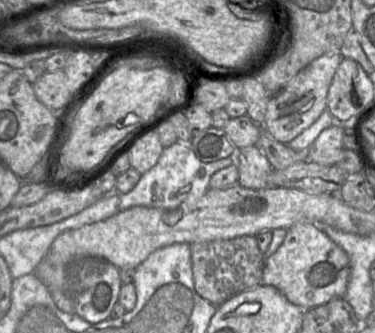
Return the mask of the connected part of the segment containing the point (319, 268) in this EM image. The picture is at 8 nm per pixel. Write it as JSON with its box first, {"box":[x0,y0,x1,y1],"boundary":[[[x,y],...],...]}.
{"box":[261,222,350,309],"boundary":[[[312,222],[291,226],[280,247],[265,260],[261,283],[277,288],[291,303],[304,309],[325,304],[335,297],[344,297],[350,276],[350,261],[346,252]]]}

